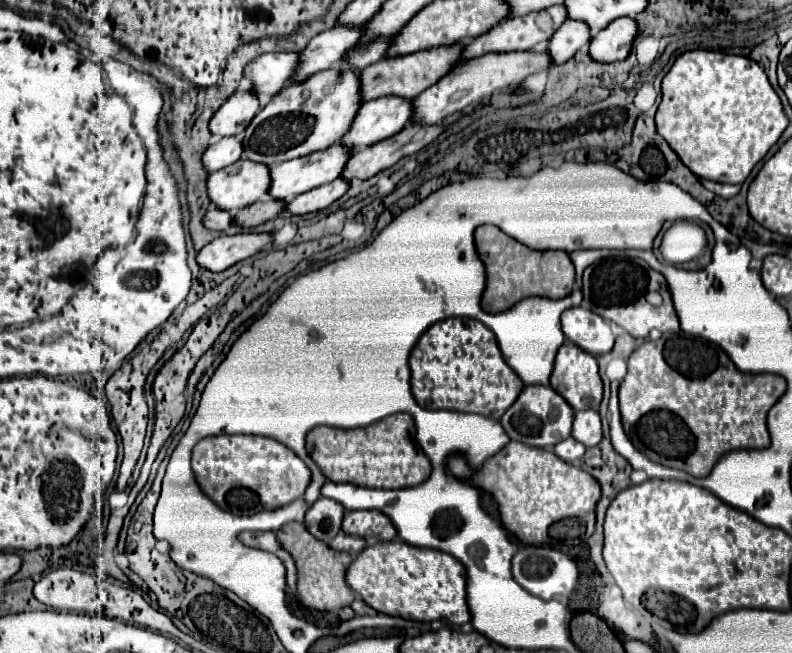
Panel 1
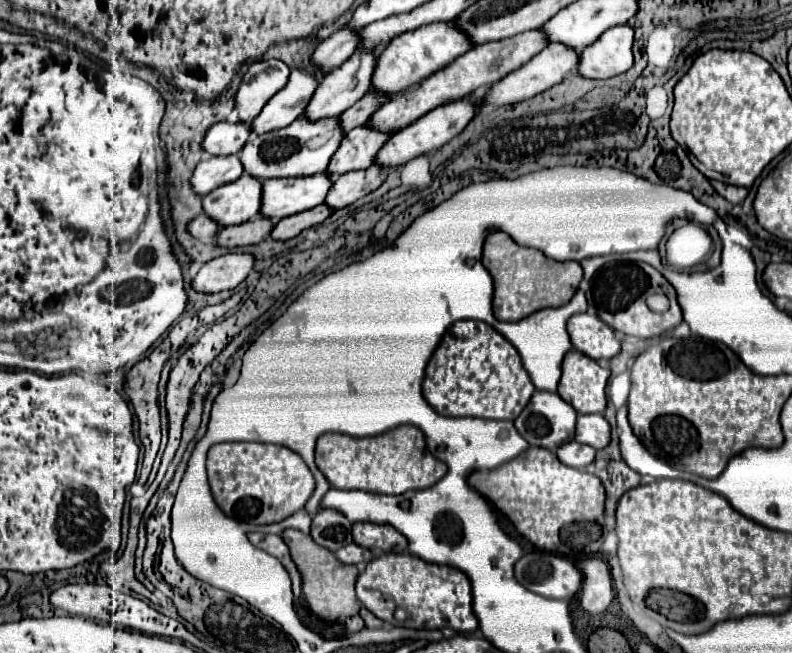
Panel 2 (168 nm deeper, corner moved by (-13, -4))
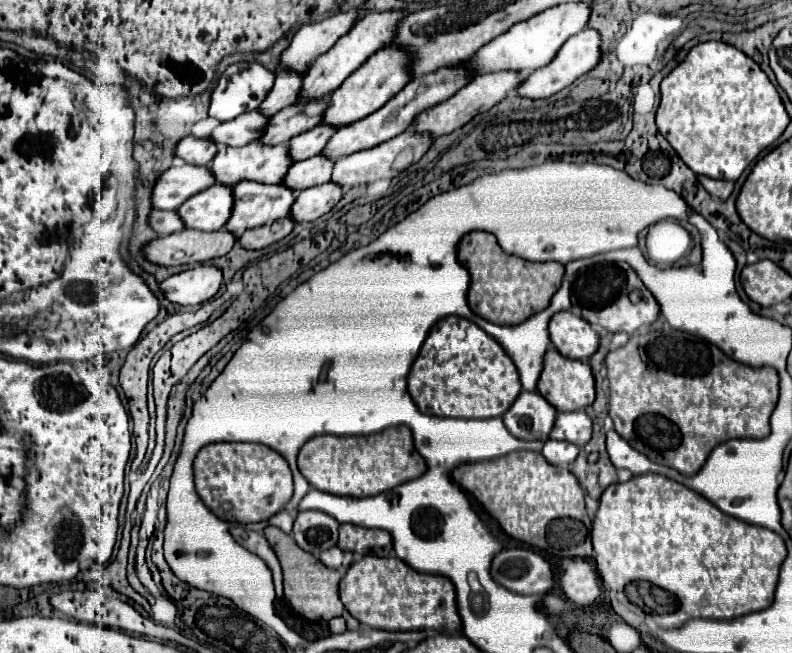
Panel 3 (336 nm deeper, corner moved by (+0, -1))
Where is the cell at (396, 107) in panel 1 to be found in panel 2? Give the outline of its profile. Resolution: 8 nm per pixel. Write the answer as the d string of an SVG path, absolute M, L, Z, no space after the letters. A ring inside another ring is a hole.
M359 125L351 129L345 135L345 141L341 141L341 149L333 155L333 161L329 163L329 173L341 175L345 171L355 171L355 169L367 169L373 165L379 149L389 141L387 131L379 131L375 127Z

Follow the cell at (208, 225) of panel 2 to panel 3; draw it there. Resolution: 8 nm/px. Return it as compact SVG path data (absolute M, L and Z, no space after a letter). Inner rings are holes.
M152 210L148 216L148 222L152 226L152 230L156 230L158 236L166 236L166 234L174 234L176 230L182 230L184 224L180 224L178 214L172 212L164 212L164 210Z

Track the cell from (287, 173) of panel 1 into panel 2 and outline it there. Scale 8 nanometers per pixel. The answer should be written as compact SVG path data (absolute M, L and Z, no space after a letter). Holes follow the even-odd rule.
M327 171L305 177L281 177L263 181L261 213L273 221L301 213L323 203L331 187L333 181Z

